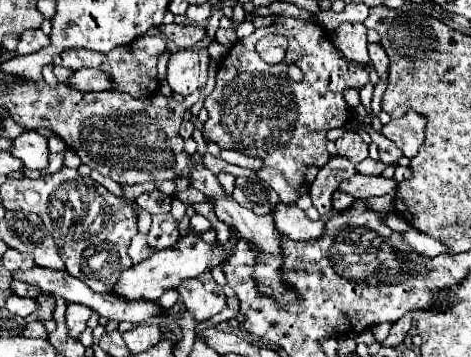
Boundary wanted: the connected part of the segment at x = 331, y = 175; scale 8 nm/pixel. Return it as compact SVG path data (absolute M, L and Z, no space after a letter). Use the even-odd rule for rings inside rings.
M333 156L325 168L319 170L317 178L309 184L309 196L313 200L313 206L319 210L319 214L325 218L331 212L331 196L341 184L341 174L352 174L357 172L355 164L349 162L343 156Z

